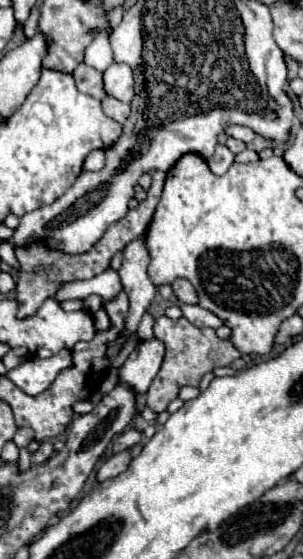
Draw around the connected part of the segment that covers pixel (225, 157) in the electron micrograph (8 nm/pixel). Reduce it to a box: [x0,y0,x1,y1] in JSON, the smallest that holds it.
[207,146,235,176]

